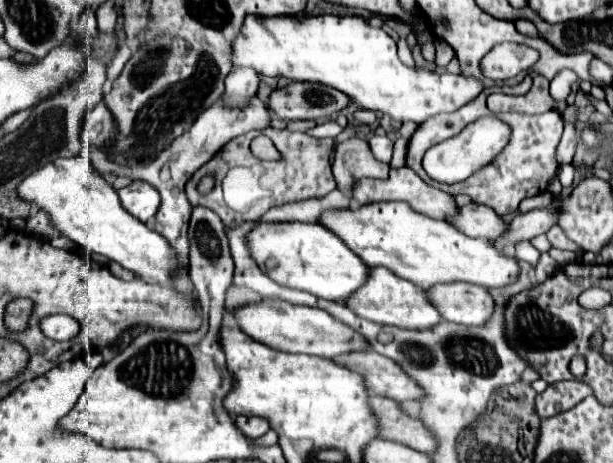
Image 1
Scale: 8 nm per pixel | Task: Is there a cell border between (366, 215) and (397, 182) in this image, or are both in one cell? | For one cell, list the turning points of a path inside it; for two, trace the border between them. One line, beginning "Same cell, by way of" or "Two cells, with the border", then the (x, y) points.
Two cells, with the border (355, 206), (382, 201), (399, 201), (409, 204), (415, 212), (420, 212), (437, 220), (446, 220)

